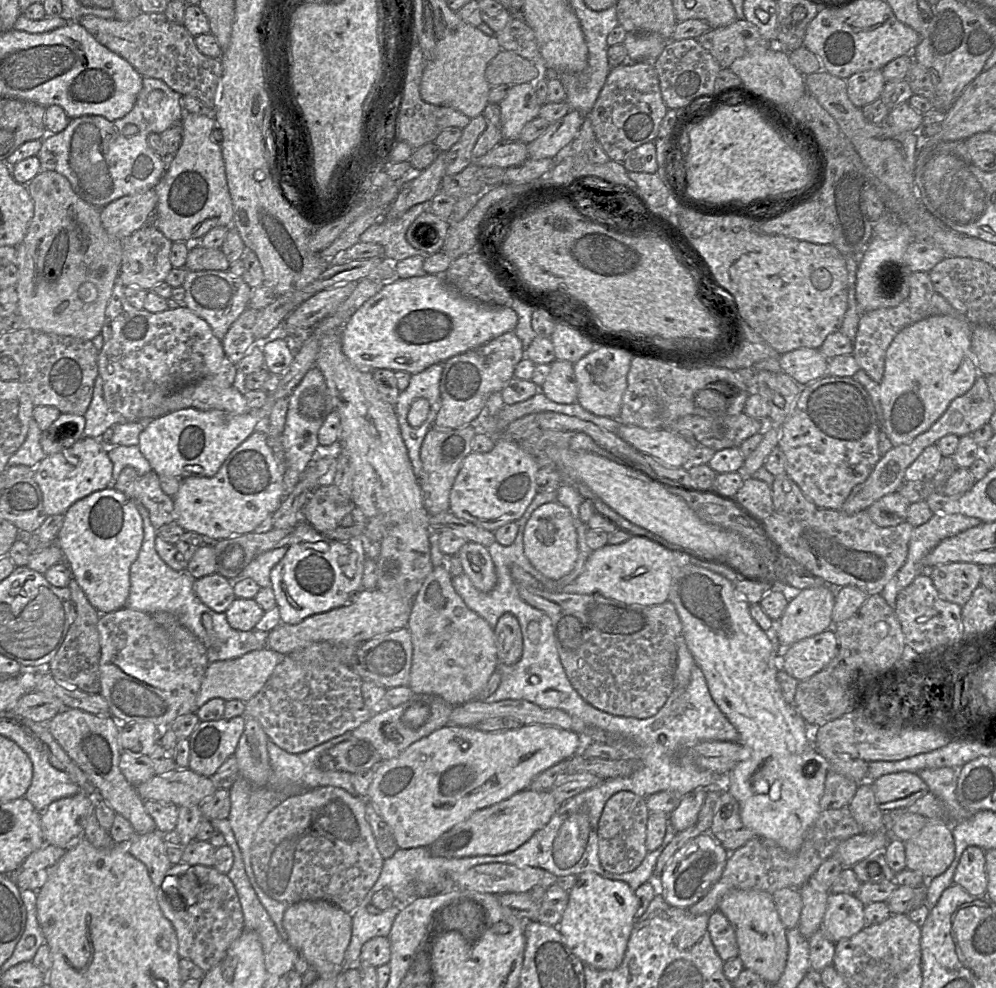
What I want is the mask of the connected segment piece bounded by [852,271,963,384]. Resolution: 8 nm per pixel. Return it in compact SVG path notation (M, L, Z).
M924 271L912 272L909 276L910 292L908 297L894 307L883 307L861 314L858 330L853 342L852 355L858 365L878 384L884 375L886 352L894 337L903 328L920 320L936 315L963 317L940 295L933 286L929 274Z

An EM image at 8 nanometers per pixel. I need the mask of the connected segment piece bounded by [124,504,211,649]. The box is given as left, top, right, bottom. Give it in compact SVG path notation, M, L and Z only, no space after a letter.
M137 504L137 509L143 520L144 537L139 554L130 567L130 592L124 607L150 615L156 612L169 612L176 616L180 625L190 630L207 649L211 648L210 638L200 622L200 615L205 609L195 594L195 579L186 571L172 569L160 558L155 549L158 530L153 527L147 509L142 504Z

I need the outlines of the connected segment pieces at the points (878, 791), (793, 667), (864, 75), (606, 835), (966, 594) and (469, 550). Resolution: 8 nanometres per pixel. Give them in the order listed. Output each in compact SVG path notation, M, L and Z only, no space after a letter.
M906 771L880 776L872 782L872 788L883 812L906 807L929 791L917 773Z
M832 628L804 638L782 650L782 669L803 681L825 668L838 652Z
M866 70L847 79L848 96L852 103L863 108L881 97L886 80L882 70Z
M620 791L607 800L598 825L599 860L605 871L623 874L642 863L648 853L646 831L649 814L646 798L633 792Z
M948 563L928 570L941 598L964 606L980 585L980 567L974 563Z
M466 541L457 553L464 573L481 592L489 592L497 584L495 565L488 549L475 542Z

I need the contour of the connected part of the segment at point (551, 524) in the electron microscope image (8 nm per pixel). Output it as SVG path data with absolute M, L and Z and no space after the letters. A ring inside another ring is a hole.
M558 502L545 503L533 511L524 529L524 554L545 577L558 581L575 566L578 537L570 510Z

